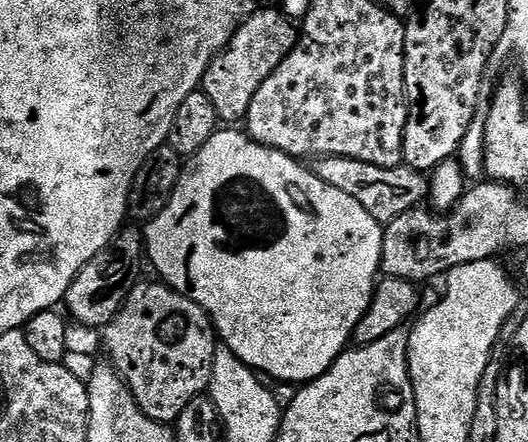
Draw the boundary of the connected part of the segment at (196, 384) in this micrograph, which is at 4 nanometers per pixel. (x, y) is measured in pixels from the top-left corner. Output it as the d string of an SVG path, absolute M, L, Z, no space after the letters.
M141 281L134 286L119 314L104 328L103 347L106 352L109 350L108 362L125 380L139 409L156 423L173 425L183 413L183 409L191 405L191 401L208 392L219 336L213 329L209 314L199 304L191 301L188 295L179 294L164 282L156 282Z

